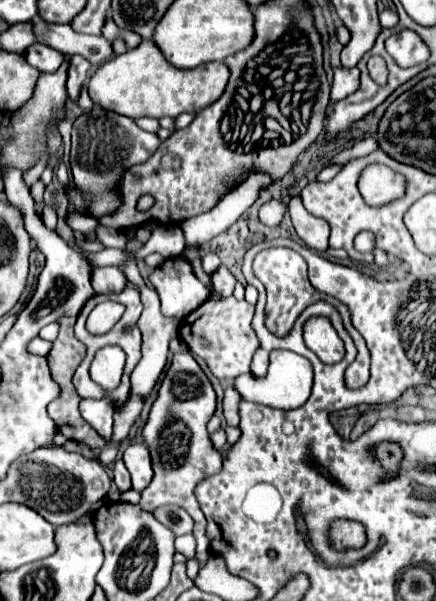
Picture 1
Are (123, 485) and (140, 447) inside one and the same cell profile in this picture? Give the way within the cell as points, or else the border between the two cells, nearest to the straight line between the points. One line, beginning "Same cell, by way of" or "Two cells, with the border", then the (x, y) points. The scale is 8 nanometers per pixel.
Two cells, with the border (122, 456), (124, 464), (126, 465), (126, 468), (128, 468), (128, 472), (130, 472), (131, 474), (132, 489)

